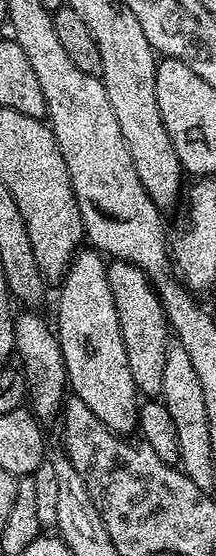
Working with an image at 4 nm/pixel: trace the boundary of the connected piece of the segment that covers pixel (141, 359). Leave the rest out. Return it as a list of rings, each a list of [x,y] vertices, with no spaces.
[[[109,261],[108,279],[110,296],[114,296],[114,308],[118,312],[118,324],[122,328],[122,340],[126,344],[126,360],[130,360],[130,376],[134,376],[134,384],[141,395],[159,395],[170,343],[170,327],[160,297],[156,295],[156,289],[142,272],[142,268],[129,262]]]

